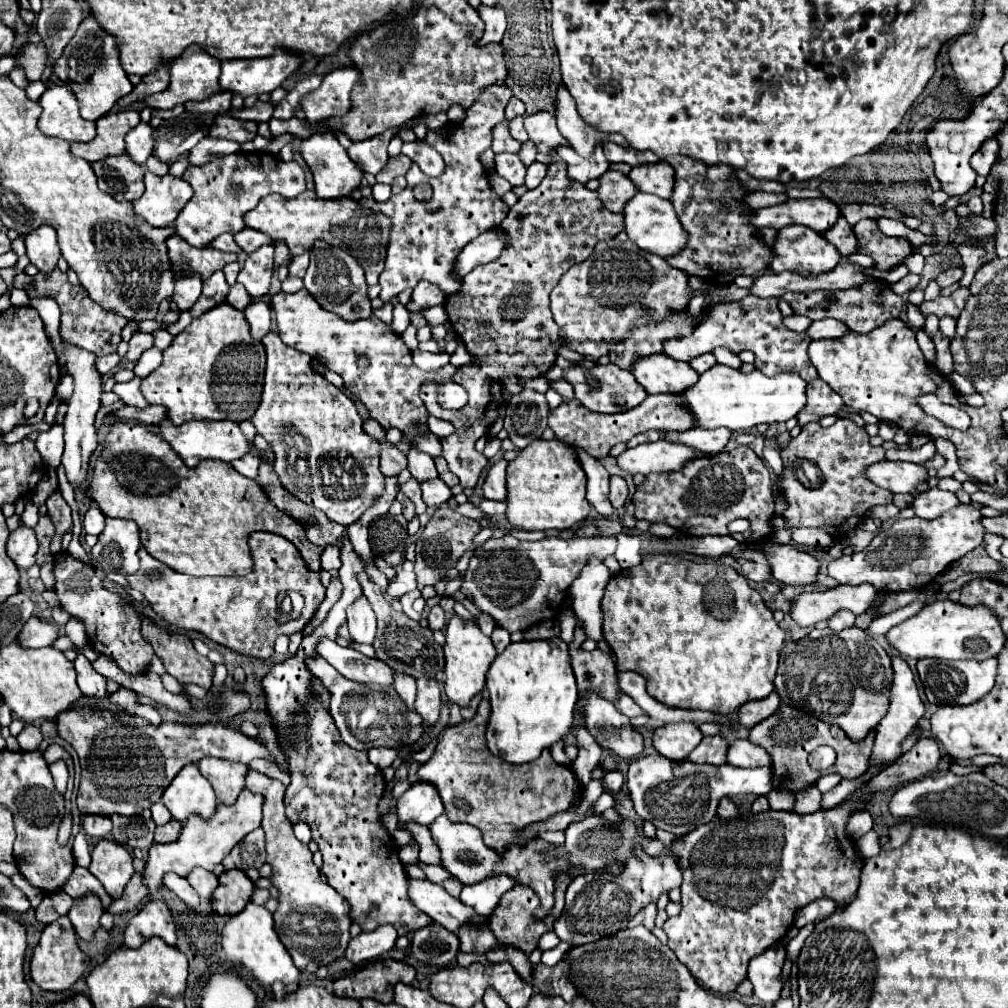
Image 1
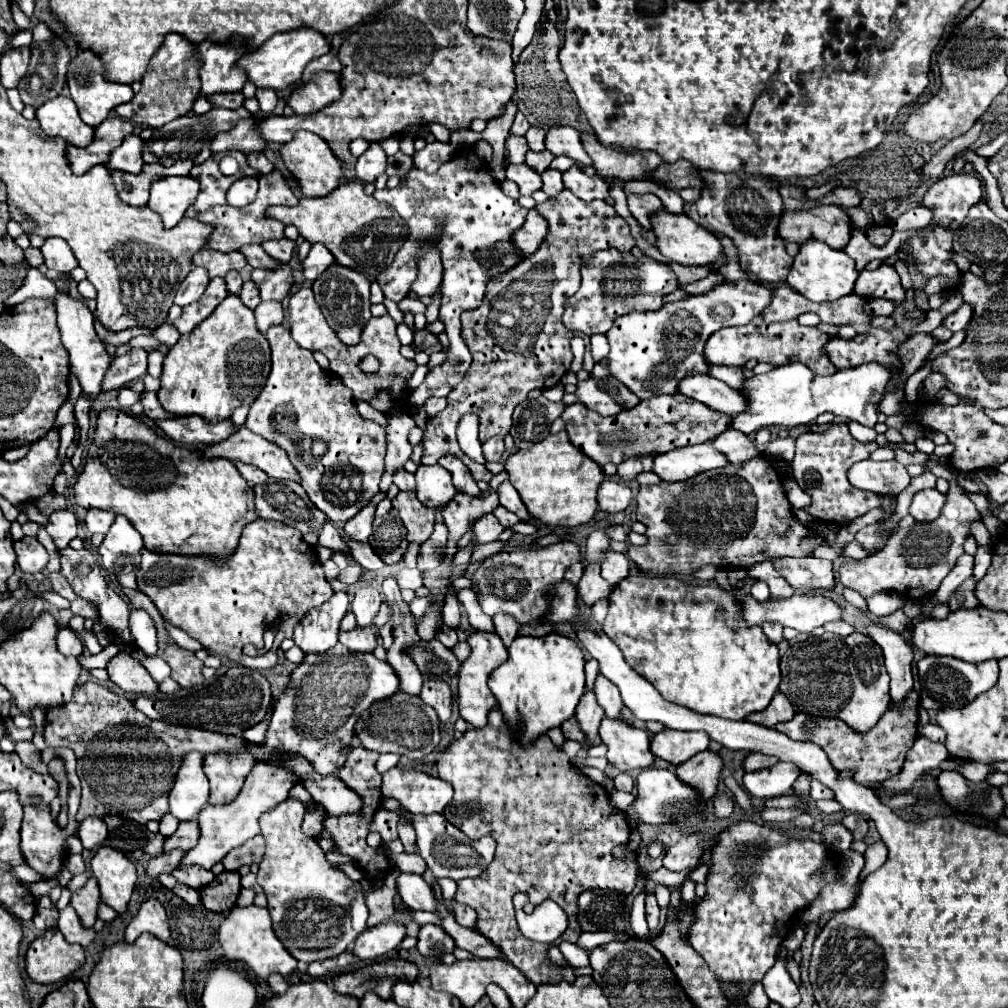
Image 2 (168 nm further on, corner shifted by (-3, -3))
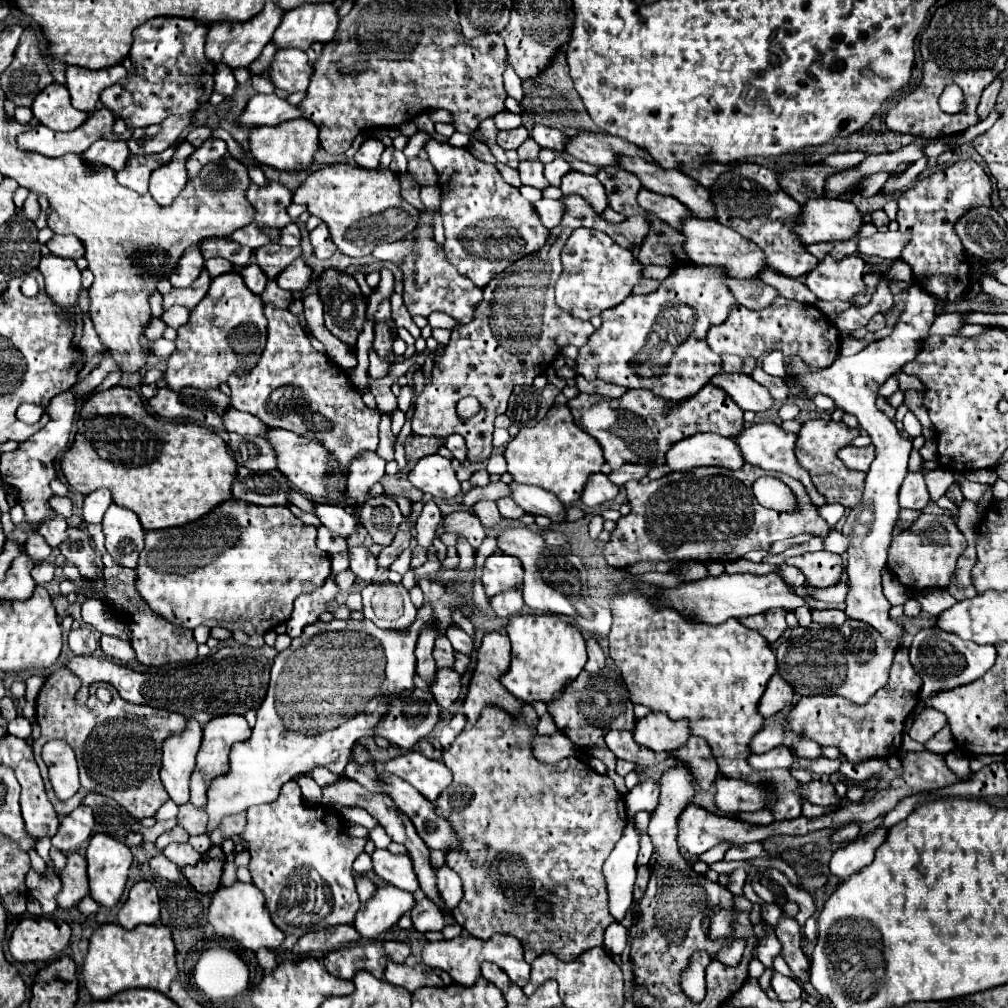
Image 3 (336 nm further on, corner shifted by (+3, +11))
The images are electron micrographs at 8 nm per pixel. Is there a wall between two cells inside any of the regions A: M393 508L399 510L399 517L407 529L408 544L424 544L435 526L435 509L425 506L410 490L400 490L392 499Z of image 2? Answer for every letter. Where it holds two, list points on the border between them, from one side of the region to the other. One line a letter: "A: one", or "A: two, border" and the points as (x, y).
A: one

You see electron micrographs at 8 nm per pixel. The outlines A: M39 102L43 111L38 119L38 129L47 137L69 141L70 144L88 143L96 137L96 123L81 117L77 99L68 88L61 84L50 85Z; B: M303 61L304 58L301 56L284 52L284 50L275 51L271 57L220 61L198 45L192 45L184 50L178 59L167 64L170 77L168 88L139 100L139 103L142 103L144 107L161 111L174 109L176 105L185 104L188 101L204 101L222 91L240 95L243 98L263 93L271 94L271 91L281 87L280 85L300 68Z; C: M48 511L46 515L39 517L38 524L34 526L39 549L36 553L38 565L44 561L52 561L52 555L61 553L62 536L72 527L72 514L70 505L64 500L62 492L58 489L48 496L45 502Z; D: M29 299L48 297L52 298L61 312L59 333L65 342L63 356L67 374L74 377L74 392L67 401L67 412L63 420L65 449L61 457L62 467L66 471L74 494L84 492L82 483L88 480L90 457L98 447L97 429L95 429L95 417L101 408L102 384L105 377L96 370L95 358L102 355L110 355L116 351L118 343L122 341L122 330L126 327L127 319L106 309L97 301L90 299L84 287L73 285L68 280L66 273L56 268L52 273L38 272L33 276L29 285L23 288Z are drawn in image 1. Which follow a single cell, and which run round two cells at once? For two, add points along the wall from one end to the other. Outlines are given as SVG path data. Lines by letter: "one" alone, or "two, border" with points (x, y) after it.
A: one
B: two, border (221, 61), (219, 63), (218, 84), (223, 90)
C: two, border (46, 514), (51, 518), (55, 527), (55, 534), (49, 547), (49, 551), (52, 554)
D: two, border (65, 344), (75, 345), (97, 355)

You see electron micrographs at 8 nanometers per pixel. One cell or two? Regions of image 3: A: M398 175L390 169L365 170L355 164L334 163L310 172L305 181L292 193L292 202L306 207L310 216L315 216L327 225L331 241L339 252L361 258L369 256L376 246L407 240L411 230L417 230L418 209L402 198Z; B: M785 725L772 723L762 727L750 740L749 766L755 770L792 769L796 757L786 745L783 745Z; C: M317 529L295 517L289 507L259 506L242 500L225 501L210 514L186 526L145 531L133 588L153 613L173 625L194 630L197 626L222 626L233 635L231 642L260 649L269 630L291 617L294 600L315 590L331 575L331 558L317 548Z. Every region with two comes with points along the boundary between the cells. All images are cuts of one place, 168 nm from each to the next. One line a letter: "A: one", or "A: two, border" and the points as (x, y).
A: one
B: two, border (782, 745), (779, 744), (762, 753), (750, 753)
C: one

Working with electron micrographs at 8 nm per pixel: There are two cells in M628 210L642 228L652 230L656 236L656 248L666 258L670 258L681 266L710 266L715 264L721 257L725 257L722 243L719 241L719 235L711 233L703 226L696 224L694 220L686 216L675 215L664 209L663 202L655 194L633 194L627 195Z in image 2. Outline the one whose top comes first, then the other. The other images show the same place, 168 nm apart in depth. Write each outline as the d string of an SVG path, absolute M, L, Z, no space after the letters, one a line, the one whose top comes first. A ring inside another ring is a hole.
M633 194L627 195L628 210L630 210L632 216L642 228L650 230L652 224L650 217L652 213L659 212L660 209L664 209L663 202L655 194Z
M660 209L659 212L652 213L650 222L652 224L650 230L656 236L656 248L664 257L674 260L681 266L710 266L721 257L725 257L726 253L723 252L719 235L699 226L689 216L686 216L686 213L675 215L666 209Z

